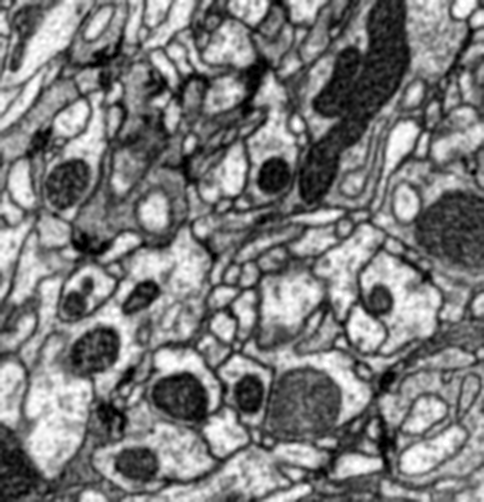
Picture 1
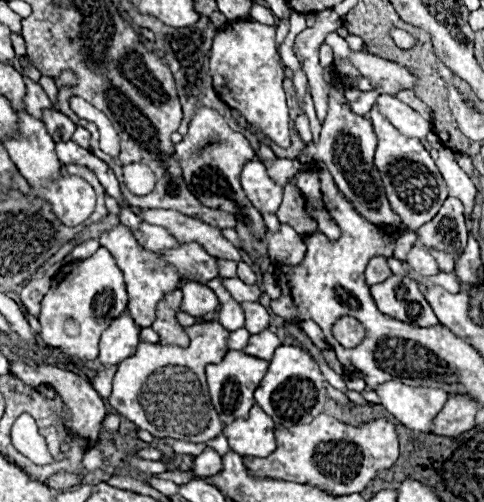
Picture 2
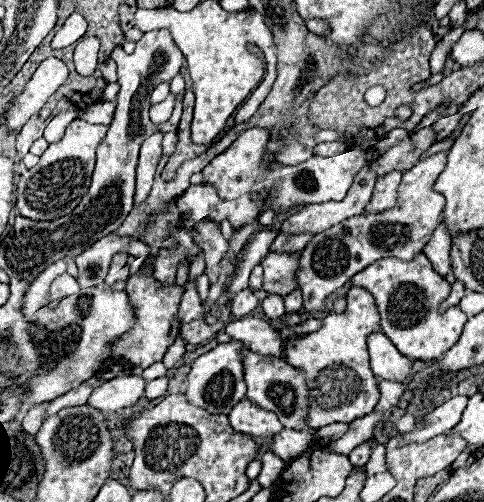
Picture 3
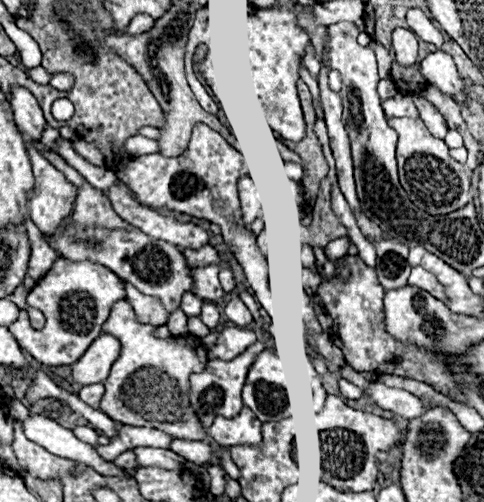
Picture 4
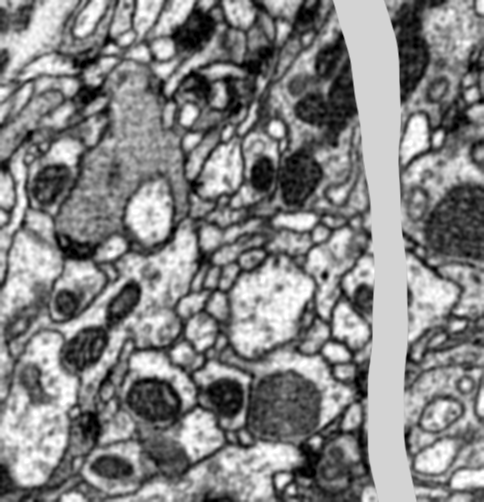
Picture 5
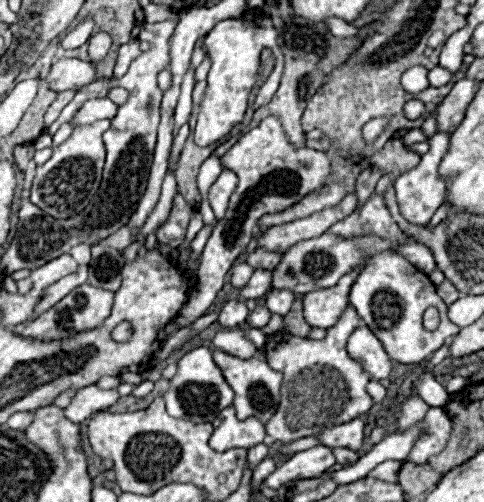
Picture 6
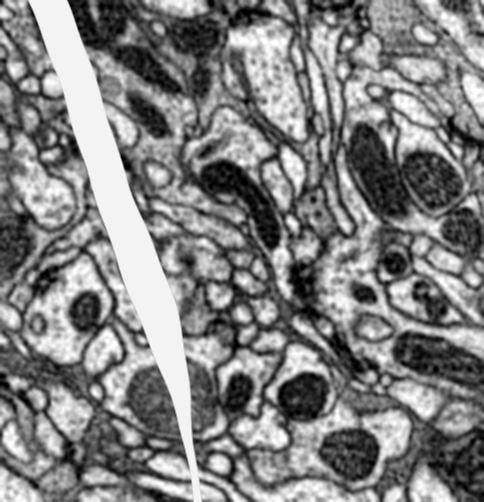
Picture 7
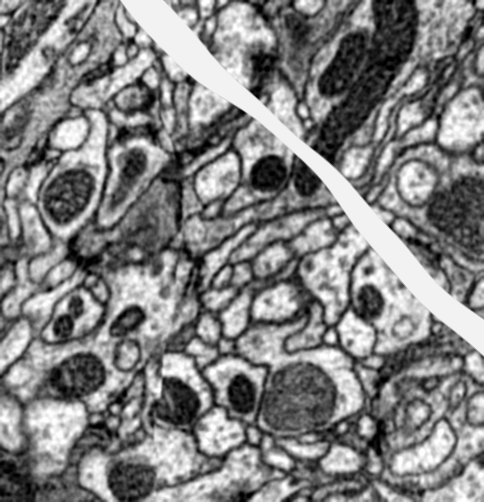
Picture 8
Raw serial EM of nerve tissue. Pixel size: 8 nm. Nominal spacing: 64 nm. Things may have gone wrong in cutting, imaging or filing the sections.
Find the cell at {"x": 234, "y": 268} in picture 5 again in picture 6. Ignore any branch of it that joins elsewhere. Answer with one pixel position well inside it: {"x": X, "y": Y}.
{"x": 261, "y": 259}

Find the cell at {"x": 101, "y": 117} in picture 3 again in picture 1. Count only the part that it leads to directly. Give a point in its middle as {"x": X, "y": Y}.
{"x": 70, "y": 122}

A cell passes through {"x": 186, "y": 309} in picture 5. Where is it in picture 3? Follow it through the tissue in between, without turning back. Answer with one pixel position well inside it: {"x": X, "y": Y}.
{"x": 280, "y": 270}

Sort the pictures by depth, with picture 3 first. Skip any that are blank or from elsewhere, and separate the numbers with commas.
3, 4, 6, 7, 2, 8, 1, 5

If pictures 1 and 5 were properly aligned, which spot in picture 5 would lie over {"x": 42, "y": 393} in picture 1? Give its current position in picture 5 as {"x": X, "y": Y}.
{"x": 29, "y": 395}

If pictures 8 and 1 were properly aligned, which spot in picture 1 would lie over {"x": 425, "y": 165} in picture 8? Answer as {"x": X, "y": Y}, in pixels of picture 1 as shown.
{"x": 415, "y": 186}

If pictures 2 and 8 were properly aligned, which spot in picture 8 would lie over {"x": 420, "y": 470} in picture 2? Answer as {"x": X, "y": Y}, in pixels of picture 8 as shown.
{"x": 55, "y": 489}

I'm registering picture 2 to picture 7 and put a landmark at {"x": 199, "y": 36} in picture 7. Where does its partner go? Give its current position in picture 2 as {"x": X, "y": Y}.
{"x": 184, "y": 41}

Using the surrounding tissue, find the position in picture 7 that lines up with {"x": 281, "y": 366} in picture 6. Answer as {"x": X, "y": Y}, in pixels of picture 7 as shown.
{"x": 215, "y": 362}

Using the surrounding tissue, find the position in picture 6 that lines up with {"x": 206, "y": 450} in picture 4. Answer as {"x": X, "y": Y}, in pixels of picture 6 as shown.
{"x": 273, "y": 449}

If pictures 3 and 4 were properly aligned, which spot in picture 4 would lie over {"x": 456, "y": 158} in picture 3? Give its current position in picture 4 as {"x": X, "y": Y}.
{"x": 24, "y": 165}

